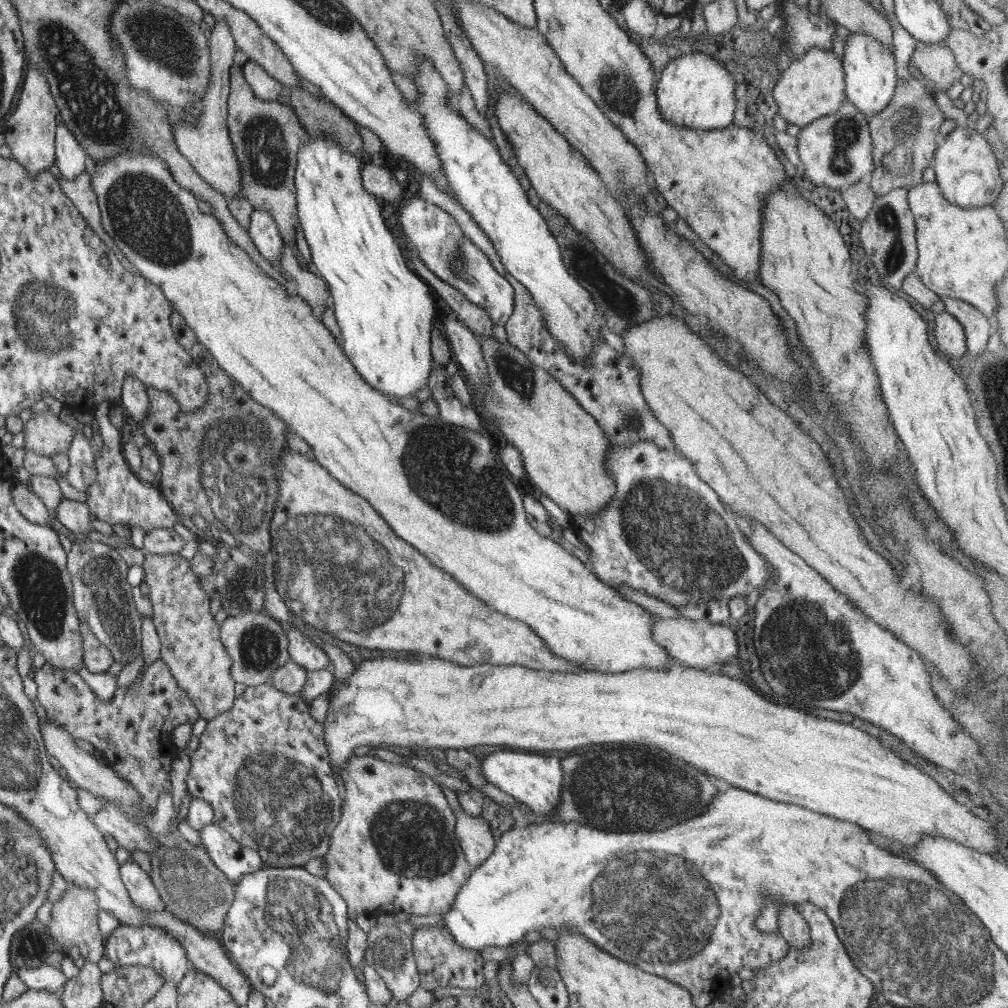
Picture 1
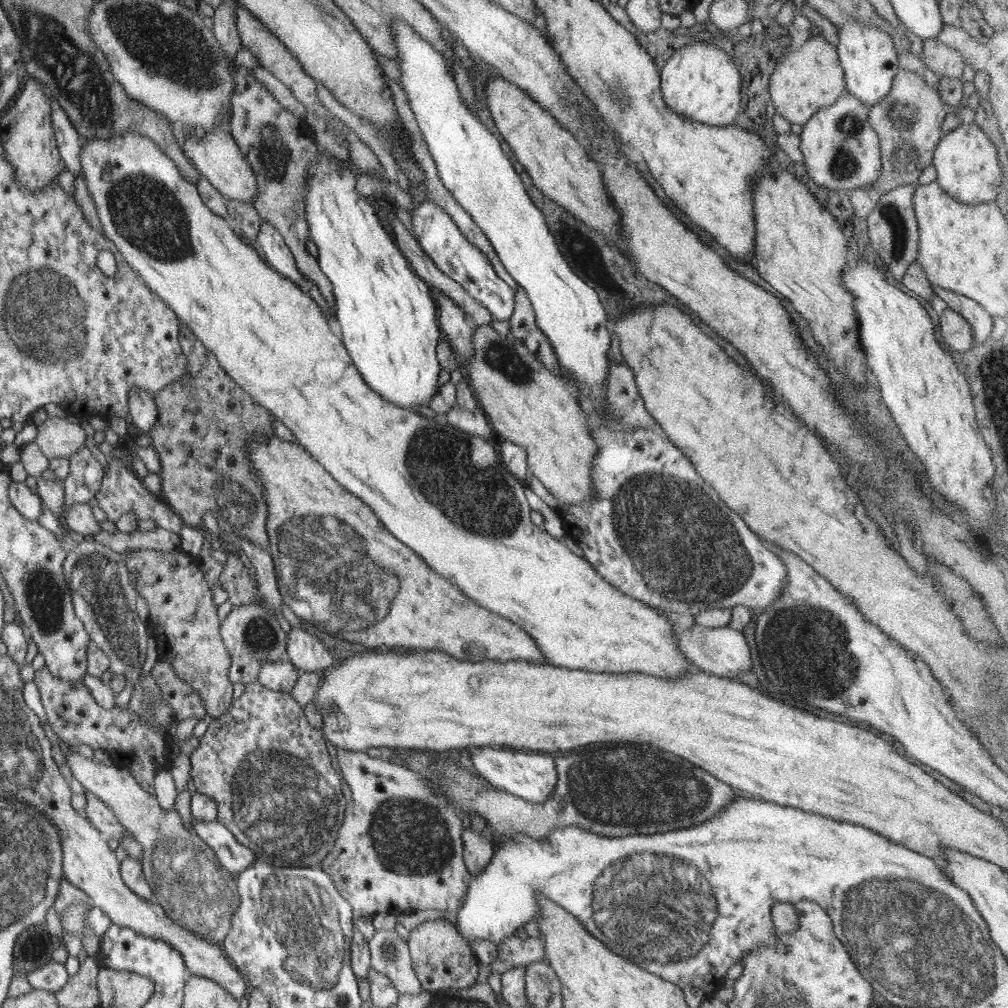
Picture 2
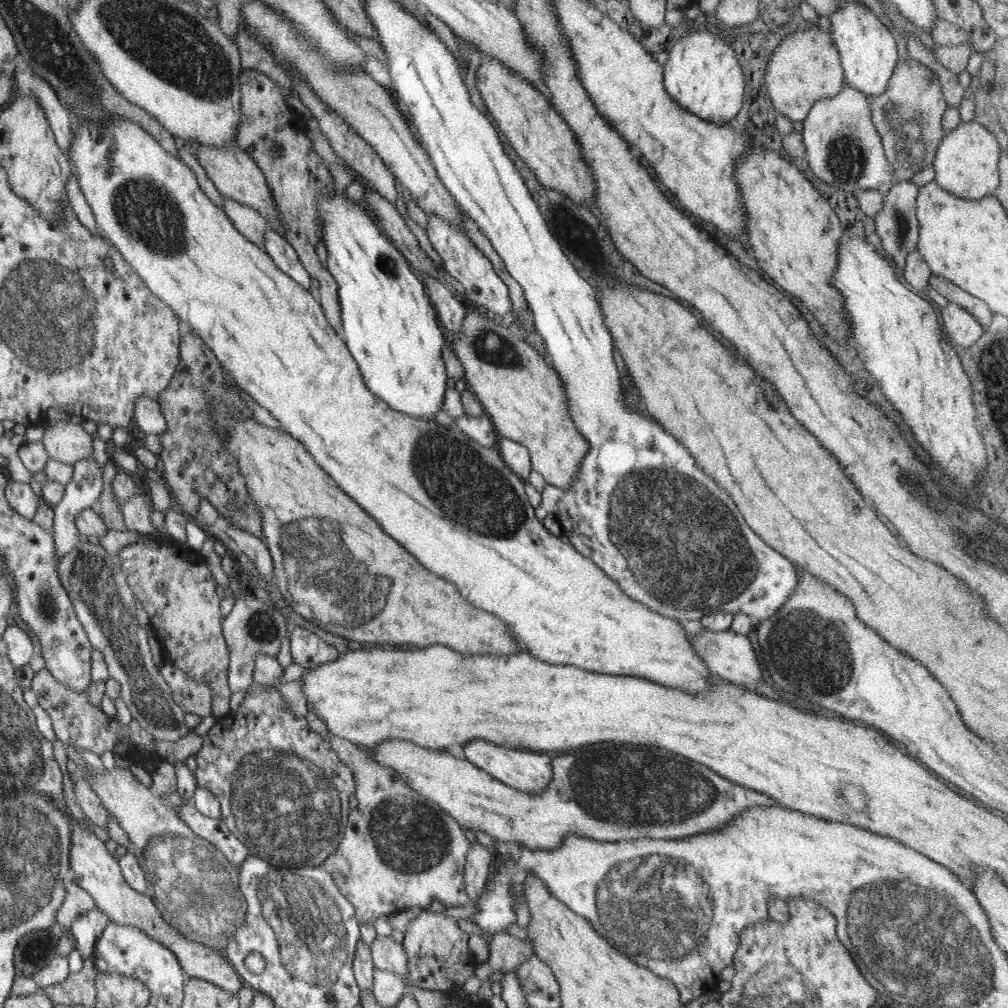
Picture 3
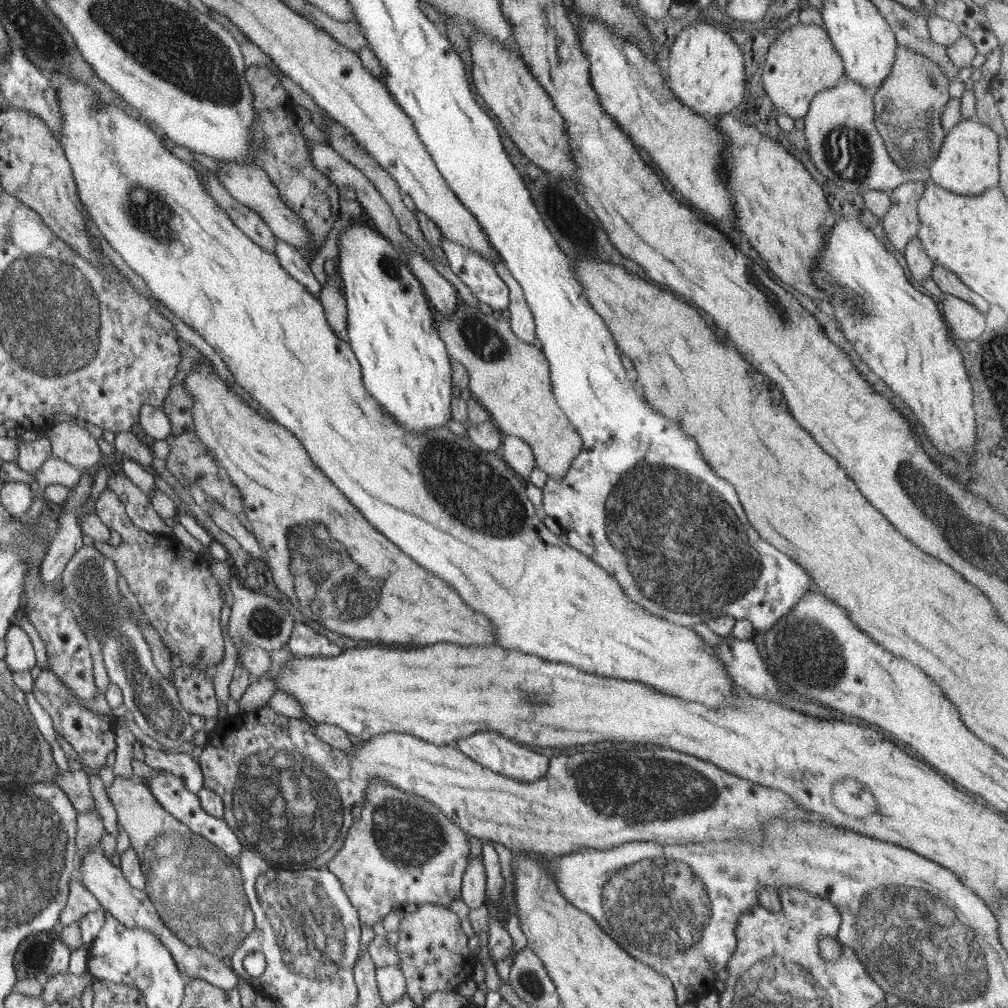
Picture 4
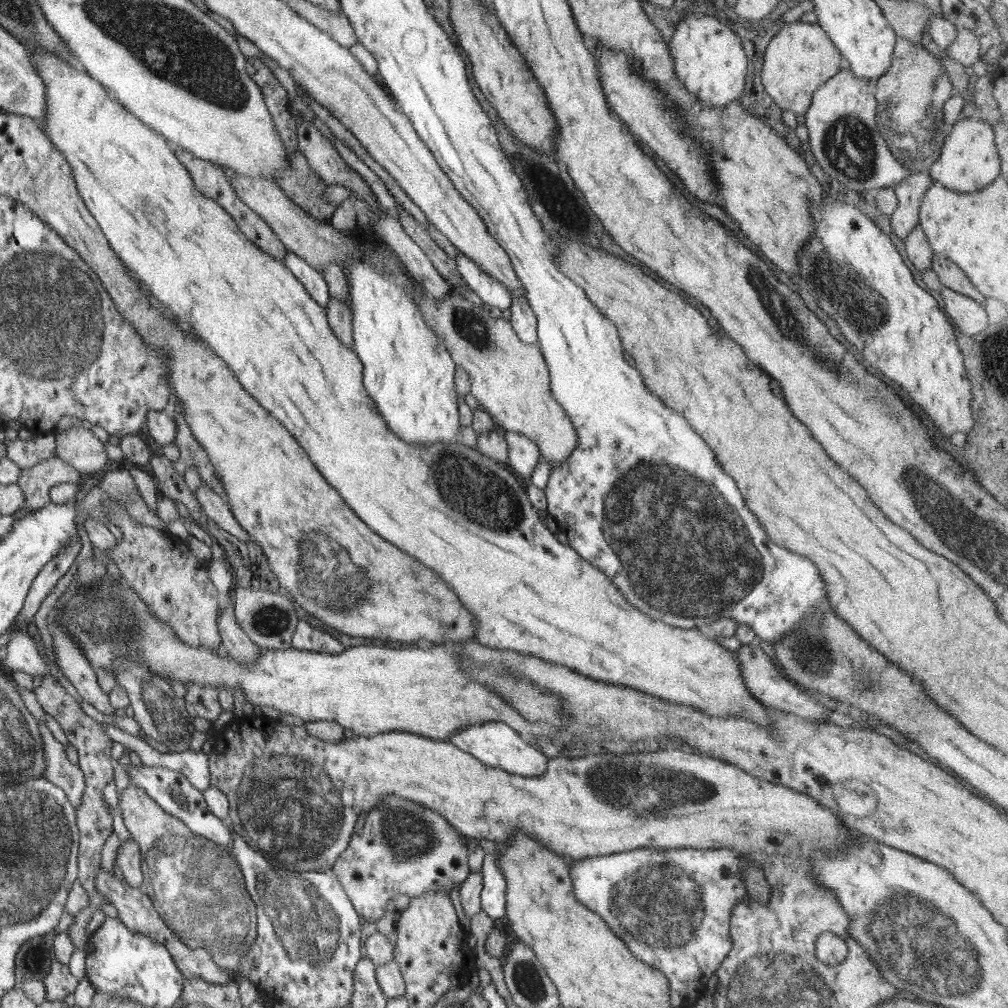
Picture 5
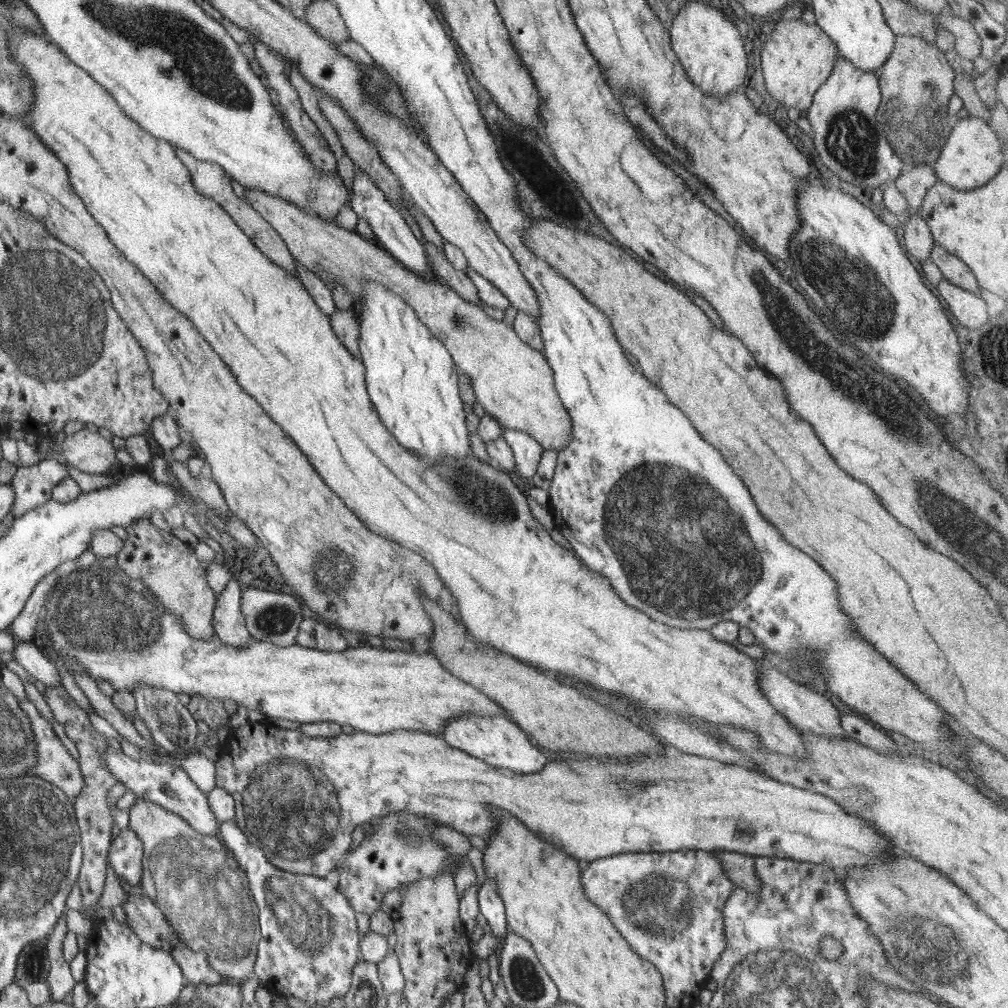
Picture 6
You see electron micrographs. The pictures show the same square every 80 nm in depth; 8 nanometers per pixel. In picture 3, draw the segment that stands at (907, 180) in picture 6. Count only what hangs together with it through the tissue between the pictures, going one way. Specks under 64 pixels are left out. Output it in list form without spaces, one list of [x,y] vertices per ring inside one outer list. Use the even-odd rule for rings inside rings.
[[[900,182],[894,184],[880,212],[874,216],[876,224],[876,232],[882,239],[884,252],[886,256],[890,256],[892,260],[902,270],[905,267],[906,257],[912,249],[917,248],[919,239],[919,222],[916,216],[916,194],[918,187],[912,182]]]

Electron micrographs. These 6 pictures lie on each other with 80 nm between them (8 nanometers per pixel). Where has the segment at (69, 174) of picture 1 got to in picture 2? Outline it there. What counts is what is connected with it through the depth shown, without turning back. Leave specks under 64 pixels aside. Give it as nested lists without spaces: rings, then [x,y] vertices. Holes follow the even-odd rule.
[[[50,96],[52,104],[52,127],[55,128],[55,139],[58,143],[59,153],[64,158],[65,165],[70,172],[78,176],[81,172],[80,164],[81,148],[83,147],[82,138],[71,120],[57,101]]]

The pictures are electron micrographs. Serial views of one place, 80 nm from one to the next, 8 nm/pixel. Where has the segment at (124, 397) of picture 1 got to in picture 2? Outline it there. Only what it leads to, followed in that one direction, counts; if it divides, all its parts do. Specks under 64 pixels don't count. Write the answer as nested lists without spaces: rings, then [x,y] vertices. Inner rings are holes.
[[[132,388],[129,392],[129,412],[142,433],[150,432],[159,422],[159,408],[152,394]]]

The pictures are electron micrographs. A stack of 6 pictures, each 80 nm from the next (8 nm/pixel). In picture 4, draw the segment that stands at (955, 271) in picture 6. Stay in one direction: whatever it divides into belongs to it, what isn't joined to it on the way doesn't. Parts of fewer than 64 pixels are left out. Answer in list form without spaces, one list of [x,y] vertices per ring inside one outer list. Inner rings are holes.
[[[934,265],[931,277],[940,287],[940,290],[972,303],[972,306],[986,314],[989,309],[989,302],[976,291],[969,289],[968,285],[965,285],[957,274],[951,273],[951,270],[948,270],[945,266]]]

